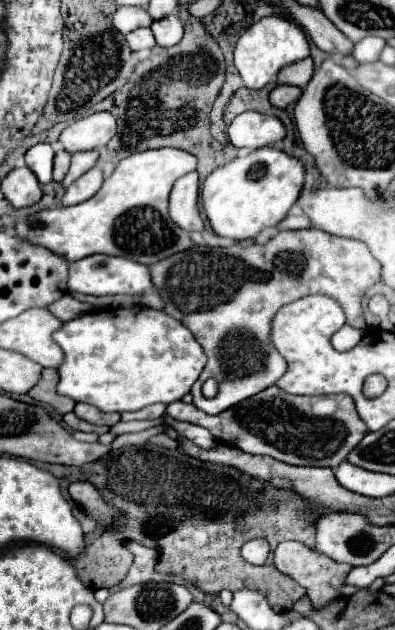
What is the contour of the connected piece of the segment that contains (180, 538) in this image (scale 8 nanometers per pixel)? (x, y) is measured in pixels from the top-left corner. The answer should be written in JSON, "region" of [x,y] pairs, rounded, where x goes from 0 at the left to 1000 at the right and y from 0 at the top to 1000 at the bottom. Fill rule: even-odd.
{"region":[[[390,705],[314,708],[299,721],[268,721],[268,730],[218,737],[213,743],[106,733],[91,733],[91,740],[127,746],[142,759],[167,765],[203,759],[233,765],[263,794],[324,816],[324,829],[304,841],[208,832],[218,870],[213,886],[197,889],[197,914],[233,937],[284,933],[314,921],[337,894],[316,863],[339,857],[370,870],[415,876],[400,886],[395,908],[461,914],[516,943],[557,943],[567,933],[582,940],[658,933],[684,965],[699,971],[729,971],[739,959],[775,943],[749,921],[714,911],[689,892],[694,870],[719,857],[754,857],[795,870],[795,822],[775,794],[754,784],[704,778],[678,765],[663,775],[658,762],[597,743],[506,733],[456,714]],[[638,854],[673,854],[684,860],[684,886],[668,898],[628,895],[608,883],[613,863]]]}

